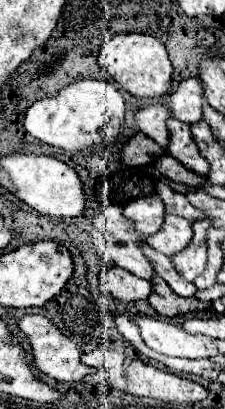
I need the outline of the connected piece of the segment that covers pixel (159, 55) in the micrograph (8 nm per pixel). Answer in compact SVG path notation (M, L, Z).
M124 33L106 41L98 57L100 67L126 91L140 99L164 97L172 85L172 63L164 43L152 35Z

